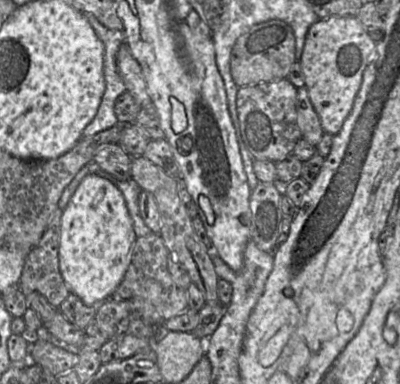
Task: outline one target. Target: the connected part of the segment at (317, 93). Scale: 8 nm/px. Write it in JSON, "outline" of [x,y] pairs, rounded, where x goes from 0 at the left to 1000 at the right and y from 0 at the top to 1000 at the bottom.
{"outline":[[[825,42],[780,63],[750,154],[763,227],[810,346],[840,352],[880,286],[940,109],[890,42]]]}

